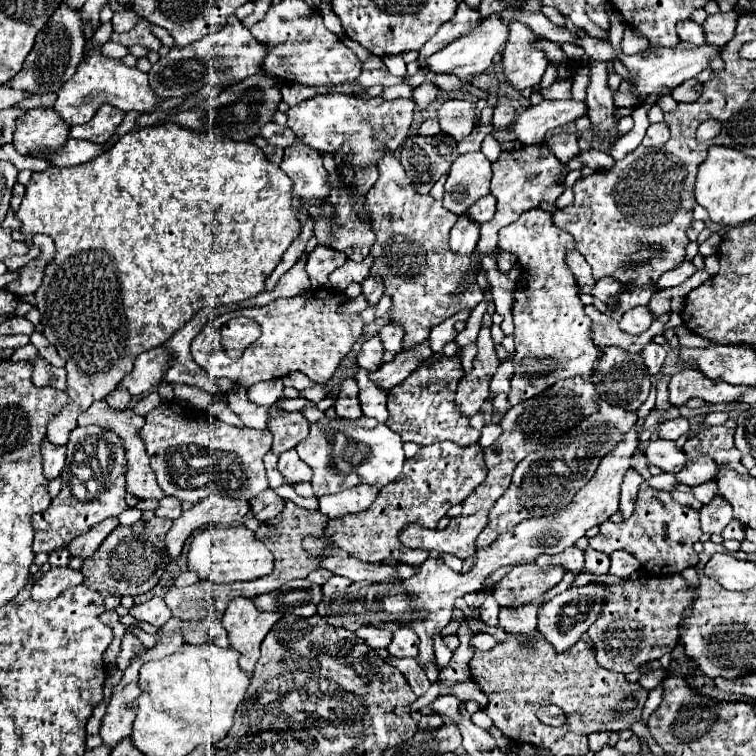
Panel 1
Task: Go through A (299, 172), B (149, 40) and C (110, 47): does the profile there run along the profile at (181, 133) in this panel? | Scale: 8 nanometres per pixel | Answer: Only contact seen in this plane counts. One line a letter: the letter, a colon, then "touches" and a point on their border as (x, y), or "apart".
A: touches (288, 176)
B: apart
C: apart

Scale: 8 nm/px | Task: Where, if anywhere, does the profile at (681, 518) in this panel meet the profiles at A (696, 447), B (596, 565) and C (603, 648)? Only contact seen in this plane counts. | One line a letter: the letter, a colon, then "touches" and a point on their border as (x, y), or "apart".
A: apart
B: touches (599, 551)
C: touches (663, 575)

